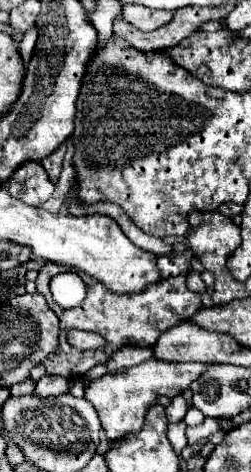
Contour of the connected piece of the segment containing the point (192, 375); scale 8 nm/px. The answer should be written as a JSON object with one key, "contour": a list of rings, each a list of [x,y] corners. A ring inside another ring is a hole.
{"contour":[[[158,358],[146,360],[138,366],[108,372],[102,378],[90,382],[86,386],[86,400],[90,400],[102,420],[102,428],[106,430],[110,442],[138,432],[144,426],[146,412],[158,402],[160,396],[174,398],[182,390],[190,386],[202,372],[206,370],[206,364],[188,364],[188,362],[164,362]]]}

